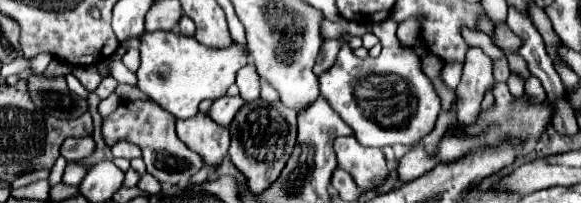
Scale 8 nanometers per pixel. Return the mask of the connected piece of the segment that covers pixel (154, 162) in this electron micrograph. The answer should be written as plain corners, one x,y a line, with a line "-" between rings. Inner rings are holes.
125,100
119,104
119,108
103,120
103,138
107,146
113,146
117,140
127,140
137,144
143,150
143,160
147,164
147,172
153,174
161,184
177,184
191,180
193,174
205,166
201,156
197,152
189,150
187,144
183,144
173,128
175,116
169,116
157,102
153,100

